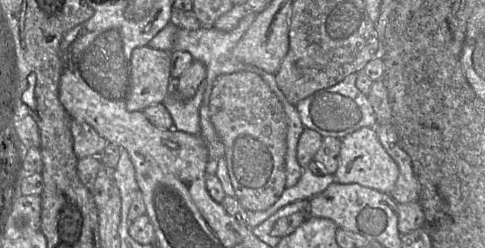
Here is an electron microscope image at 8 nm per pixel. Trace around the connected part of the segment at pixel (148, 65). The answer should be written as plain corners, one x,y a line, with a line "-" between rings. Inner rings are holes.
149,45
134,49
131,72
131,92
126,102
130,112
160,104
171,90
175,91
170,77
170,52

